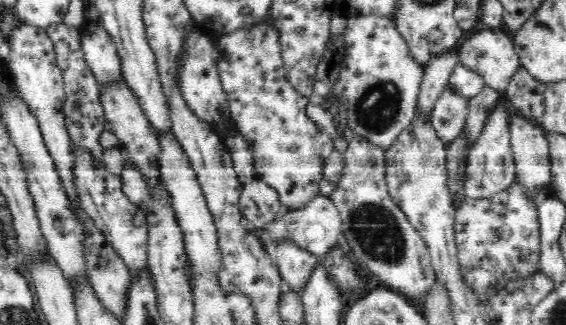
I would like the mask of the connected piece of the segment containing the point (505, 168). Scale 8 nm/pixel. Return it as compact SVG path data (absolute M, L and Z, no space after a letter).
M503 100L492 111L478 142L474 143L468 153L468 165L464 167L466 198L487 199L508 189L516 179L515 159L511 150L511 133L509 132L512 112Z

